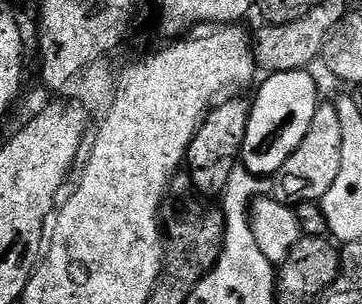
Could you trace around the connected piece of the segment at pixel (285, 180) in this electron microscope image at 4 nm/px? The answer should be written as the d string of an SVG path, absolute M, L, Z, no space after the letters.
M318 105L315 120L311 120L311 128L307 128L307 136L303 136L303 144L291 152L287 164L279 168L275 175L278 199L289 204L298 202L320 203L331 184L335 184L335 176L339 176L339 168L343 165L343 124L339 120L336 105Z

